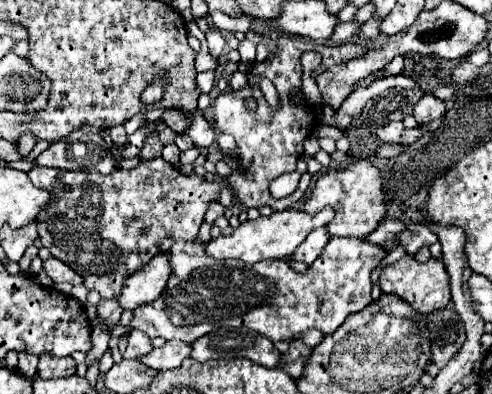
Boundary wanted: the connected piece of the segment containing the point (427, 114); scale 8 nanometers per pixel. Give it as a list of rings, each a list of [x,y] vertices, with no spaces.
[[[424,94],[424,98],[414,106],[414,118],[418,124],[430,124],[432,120],[442,118],[446,106],[442,100],[436,100],[432,94]]]

